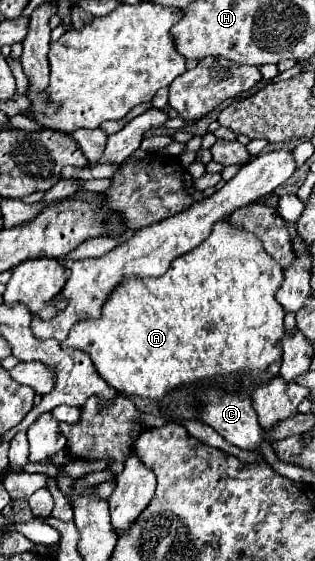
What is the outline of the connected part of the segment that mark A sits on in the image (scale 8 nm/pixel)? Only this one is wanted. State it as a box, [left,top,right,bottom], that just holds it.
[60,221,286,399]

